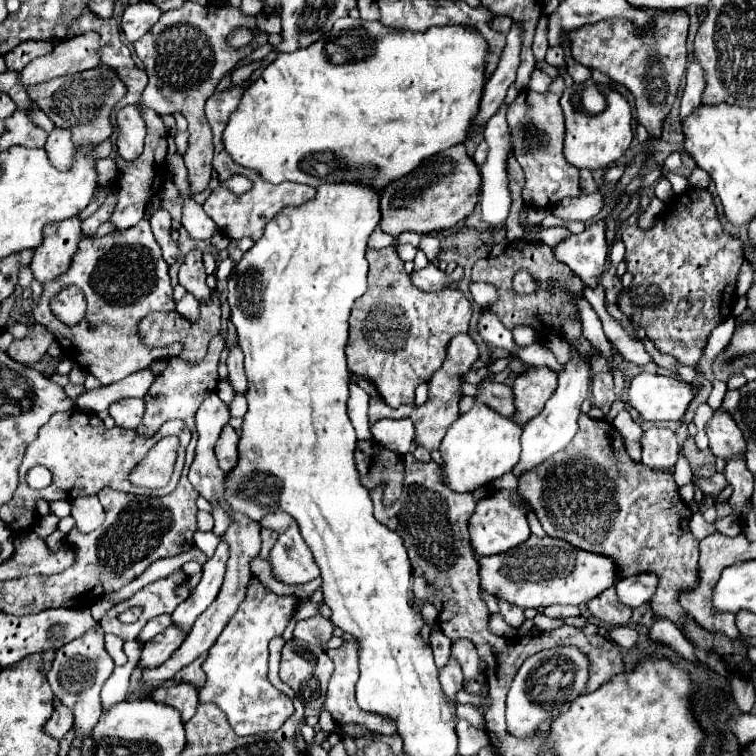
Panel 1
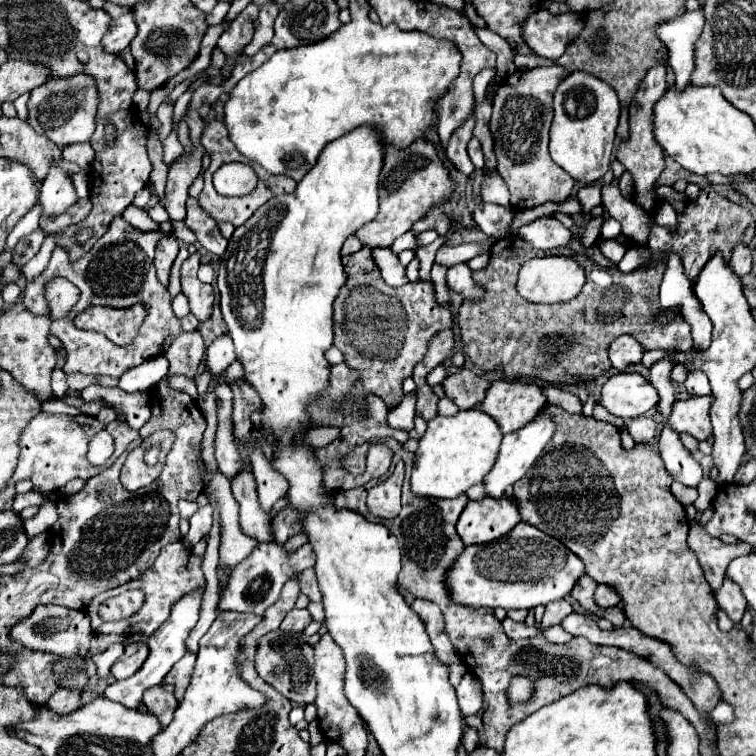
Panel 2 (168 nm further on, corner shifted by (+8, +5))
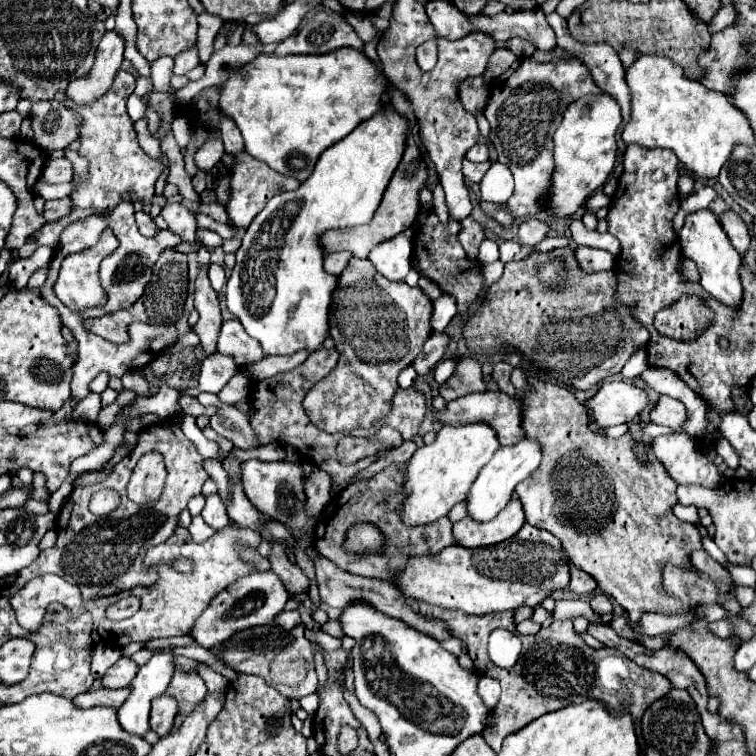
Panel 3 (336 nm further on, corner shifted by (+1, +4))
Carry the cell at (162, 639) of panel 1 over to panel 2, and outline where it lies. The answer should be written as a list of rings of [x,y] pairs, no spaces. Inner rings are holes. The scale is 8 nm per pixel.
[[[133,642],[133,644],[125,646],[123,656],[111,666],[111,676],[115,680],[123,680],[123,678],[133,676],[141,668],[141,664],[145,662],[147,652],[149,652],[147,644],[143,644],[143,642]]]

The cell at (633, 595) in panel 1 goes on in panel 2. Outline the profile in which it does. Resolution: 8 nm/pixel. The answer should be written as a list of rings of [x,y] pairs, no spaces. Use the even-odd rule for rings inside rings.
[[[597,586],[597,592],[595,592],[595,604],[599,608],[611,608],[611,606],[617,606],[619,604],[619,598],[617,598],[617,592],[609,586]]]

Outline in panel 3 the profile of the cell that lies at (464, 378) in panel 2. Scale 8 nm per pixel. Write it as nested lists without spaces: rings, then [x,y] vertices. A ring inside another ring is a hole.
[[[462,357],[454,375],[440,387],[440,395],[446,401],[454,401],[464,395],[484,393],[484,391],[486,391],[486,383],[482,379],[480,363],[470,357]]]

